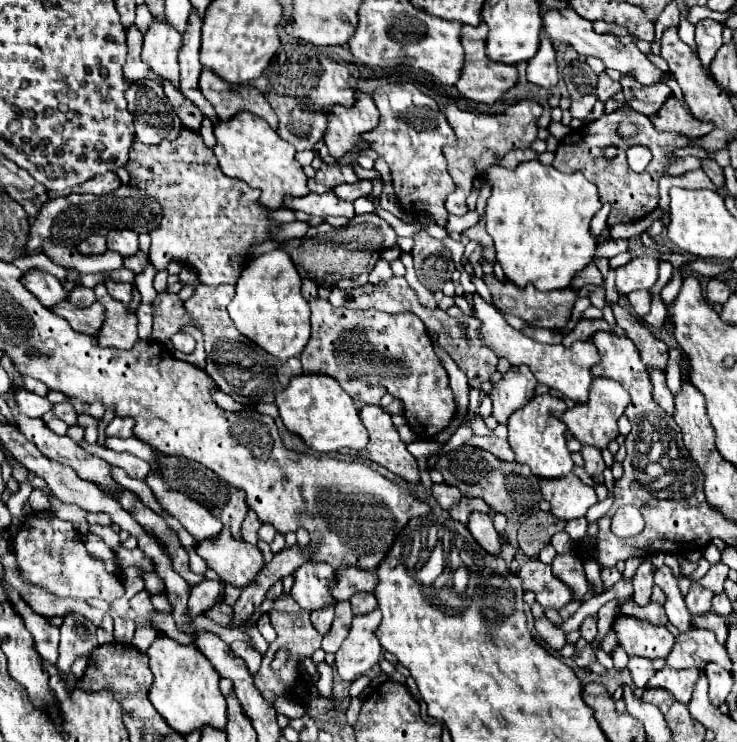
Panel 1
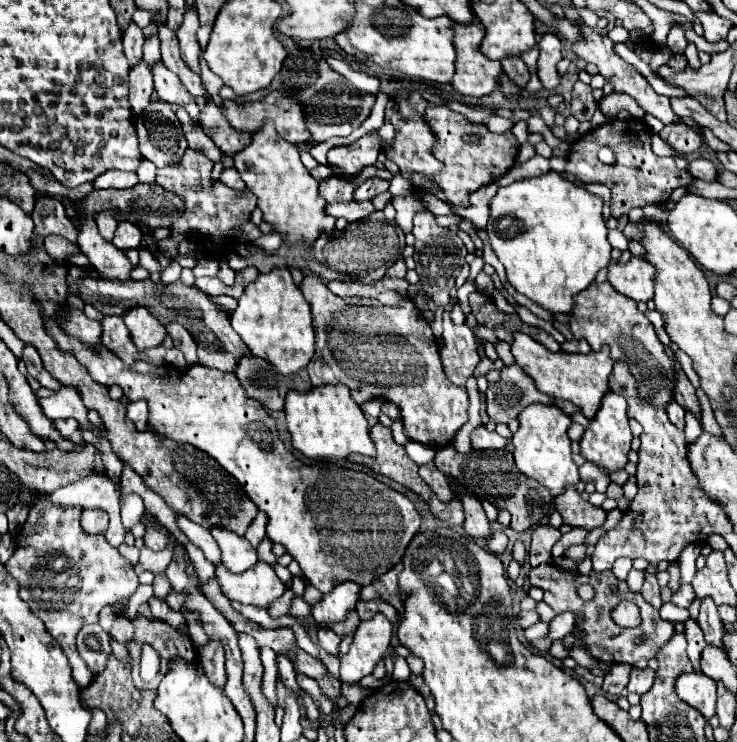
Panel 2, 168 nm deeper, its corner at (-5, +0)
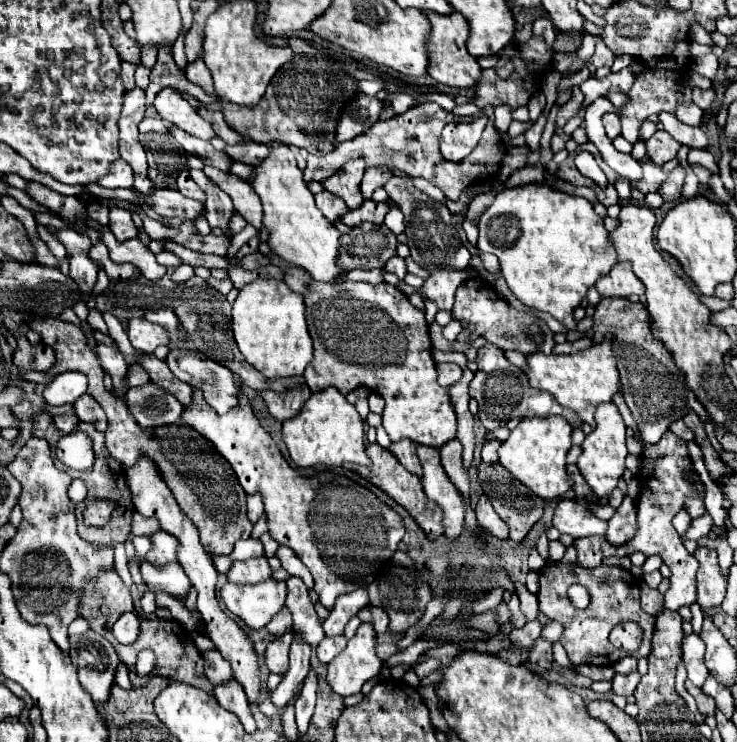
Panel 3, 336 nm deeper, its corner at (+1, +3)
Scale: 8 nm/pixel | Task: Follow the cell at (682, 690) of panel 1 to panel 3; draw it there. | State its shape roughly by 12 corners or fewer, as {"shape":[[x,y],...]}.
{"shape":[[686,681],[688,693],[696,699],[702,715],[716,711],[714,699]]}

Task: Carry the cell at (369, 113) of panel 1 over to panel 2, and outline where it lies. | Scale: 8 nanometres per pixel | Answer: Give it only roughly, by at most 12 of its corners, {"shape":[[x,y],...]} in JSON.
{"shape":[[366,134],[352,146],[332,148],[328,164],[342,180],[354,178],[378,160],[380,138]]}

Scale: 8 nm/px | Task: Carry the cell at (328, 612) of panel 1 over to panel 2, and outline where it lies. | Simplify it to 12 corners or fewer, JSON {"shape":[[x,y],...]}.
{"shape":[[318,630],[318,644],[338,656],[340,636],[332,630]]}

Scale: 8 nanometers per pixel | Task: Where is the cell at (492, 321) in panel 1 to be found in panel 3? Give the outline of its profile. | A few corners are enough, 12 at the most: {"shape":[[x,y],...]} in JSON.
{"shape":[[610,339],[526,355],[528,383],[594,427],[620,387]]}

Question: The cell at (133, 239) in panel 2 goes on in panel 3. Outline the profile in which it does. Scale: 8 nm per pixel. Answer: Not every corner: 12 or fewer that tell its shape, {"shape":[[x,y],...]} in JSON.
{"shape":[[110,209],[110,231],[120,243],[138,237],[126,209]]}

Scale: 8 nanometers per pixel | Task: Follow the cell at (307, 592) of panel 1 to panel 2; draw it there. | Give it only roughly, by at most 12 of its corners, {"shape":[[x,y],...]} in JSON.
{"shape":[[338,584],[312,606],[318,622],[344,622],[356,610],[360,586]]}

